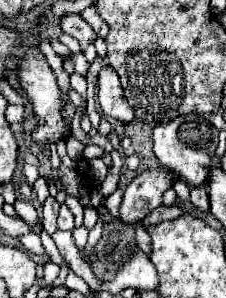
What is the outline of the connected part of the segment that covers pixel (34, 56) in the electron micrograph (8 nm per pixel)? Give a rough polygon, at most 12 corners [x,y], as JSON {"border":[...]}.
{"border":[[39,50],[25,52],[17,76],[39,126],[33,140],[51,144],[67,128],[61,92]]}

